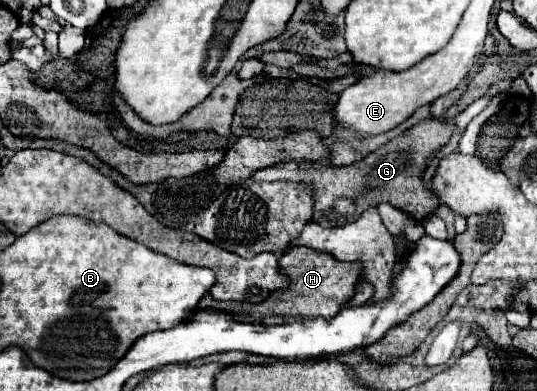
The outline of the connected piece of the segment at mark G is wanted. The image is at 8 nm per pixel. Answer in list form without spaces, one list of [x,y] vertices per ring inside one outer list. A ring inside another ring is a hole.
[[[426,118],[416,126],[408,128],[398,138],[390,140],[376,152],[370,152],[360,162],[348,166],[320,164],[320,162],[280,162],[268,166],[266,170],[258,170],[252,180],[294,180],[308,182],[314,188],[314,218],[322,226],[342,226],[344,222],[356,220],[368,206],[378,206],[388,202],[398,210],[404,210],[416,220],[428,218],[440,206],[440,198],[428,188],[424,182],[426,162],[434,158],[438,150],[442,150],[452,134],[456,132],[456,124],[446,122],[444,118]],[[346,200],[346,204],[338,204]]]

